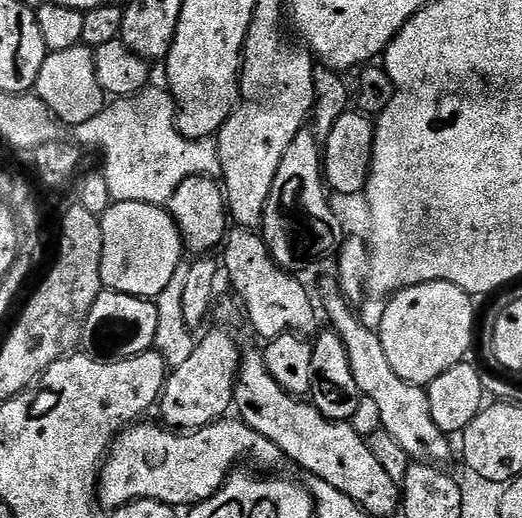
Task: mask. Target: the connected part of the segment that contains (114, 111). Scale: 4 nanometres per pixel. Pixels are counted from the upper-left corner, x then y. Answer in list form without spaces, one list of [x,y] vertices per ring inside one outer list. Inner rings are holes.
[[[156,84],[129,98],[110,101],[99,116],[91,116],[87,124],[75,127],[75,134],[78,146],[94,146],[105,157],[103,173],[113,202],[165,206],[183,180],[221,173],[216,141],[183,136],[177,130],[173,95]]]

